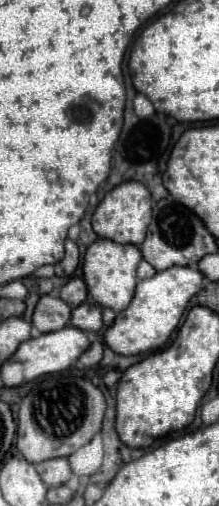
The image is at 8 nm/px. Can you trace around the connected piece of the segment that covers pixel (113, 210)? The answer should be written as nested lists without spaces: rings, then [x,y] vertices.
[[[127,181],[123,185],[117,185],[111,189],[99,207],[93,213],[93,229],[99,237],[111,239],[115,243],[131,243],[131,245],[141,245],[147,233],[147,227],[151,223],[151,211],[153,211],[153,199],[149,189],[139,183],[139,181]]]

